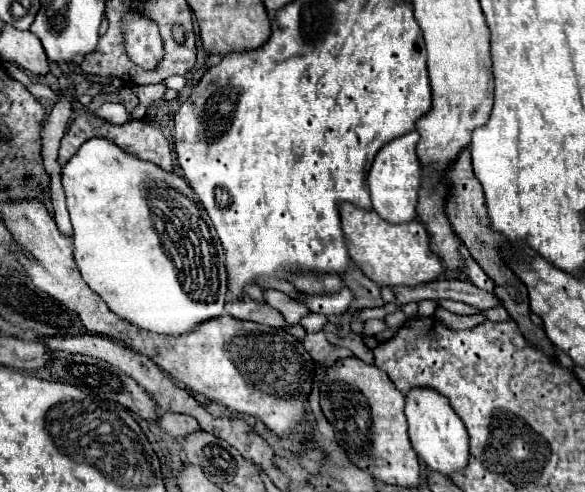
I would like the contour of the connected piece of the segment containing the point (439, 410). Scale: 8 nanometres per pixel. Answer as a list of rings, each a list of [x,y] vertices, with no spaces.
[[[413,390],[407,394],[405,416],[409,422],[409,440],[427,470],[439,472],[443,476],[453,476],[463,472],[469,462],[469,438],[463,422],[457,418],[449,402],[435,390]]]

